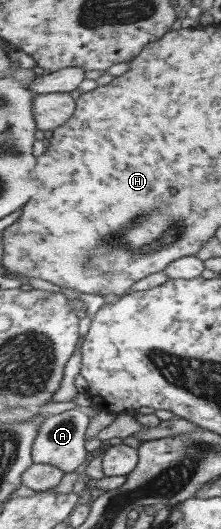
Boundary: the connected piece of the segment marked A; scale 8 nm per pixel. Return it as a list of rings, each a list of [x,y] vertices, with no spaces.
[[[80,407],[50,415],[43,423],[35,441],[35,463],[54,464],[66,473],[74,473],[76,469],[80,469],[86,460],[91,459],[90,453],[86,449],[87,433],[91,428],[91,423],[92,419],[88,415],[88,410]]]

